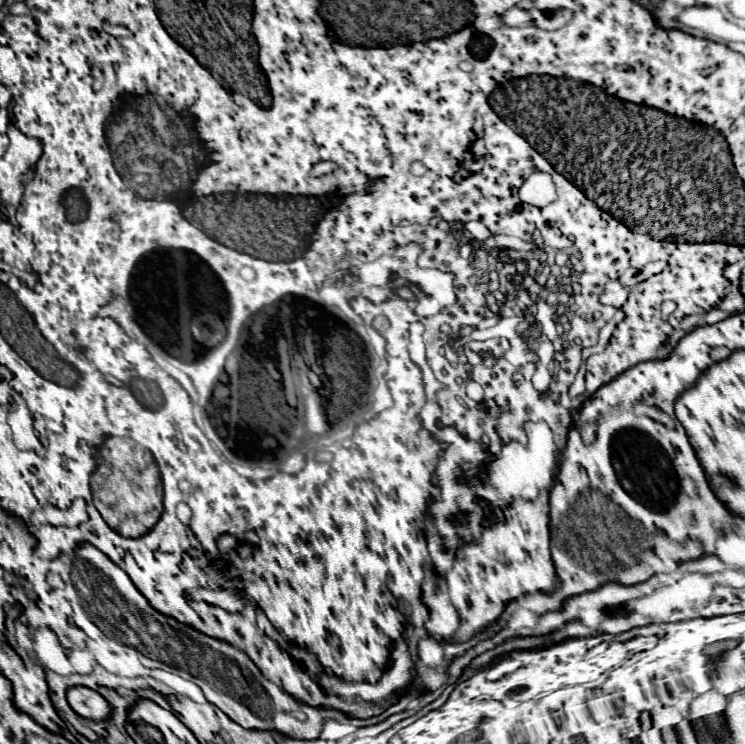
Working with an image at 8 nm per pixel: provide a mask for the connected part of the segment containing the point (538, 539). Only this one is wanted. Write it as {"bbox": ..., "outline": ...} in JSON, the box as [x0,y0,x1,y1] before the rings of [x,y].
{"bbox":[445,495,558,641],"outline":[[[548,495],[538,497],[534,503],[518,499],[504,511],[494,511],[488,517],[488,529],[482,539],[470,547],[462,547],[456,553],[452,569],[445,573],[452,603],[466,603],[466,617],[460,619],[460,627],[454,639],[468,641],[476,633],[492,625],[506,605],[526,593],[554,593],[558,589],[558,575],[550,555],[550,531],[548,531],[550,507]]]}

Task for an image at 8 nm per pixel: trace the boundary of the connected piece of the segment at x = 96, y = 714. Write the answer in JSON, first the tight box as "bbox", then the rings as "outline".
{"bbox":[66,687,112,721],"outline":[[[72,687],[66,695],[70,707],[86,717],[86,719],[94,719],[94,721],[104,721],[112,717],[112,705],[94,689],[88,687]]]}

